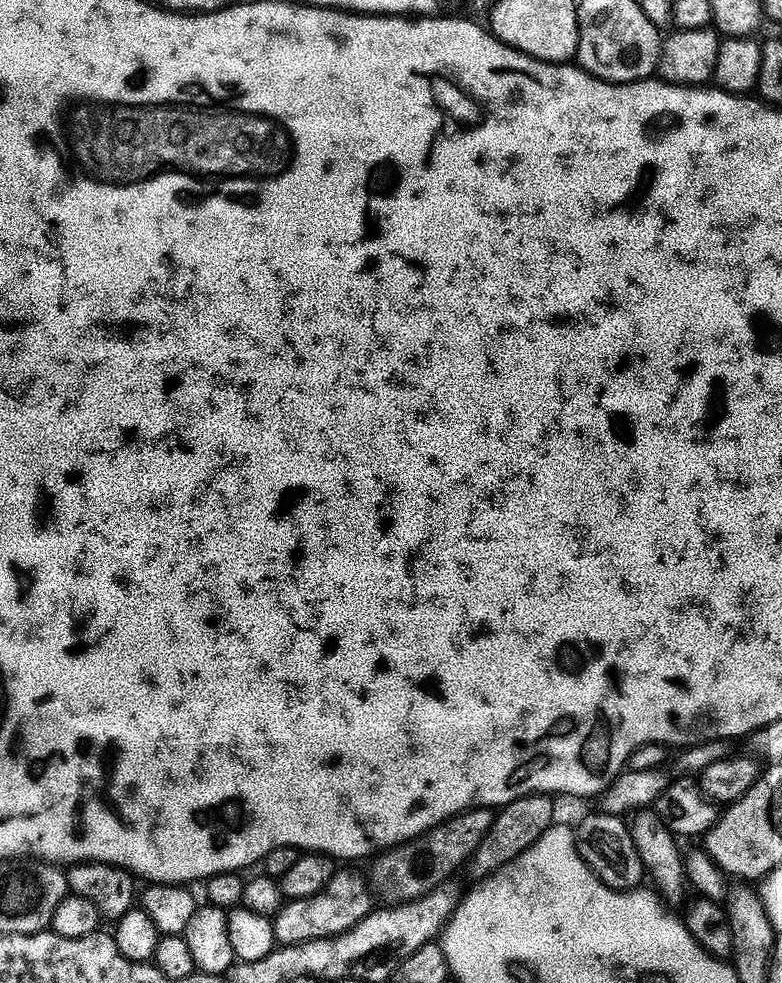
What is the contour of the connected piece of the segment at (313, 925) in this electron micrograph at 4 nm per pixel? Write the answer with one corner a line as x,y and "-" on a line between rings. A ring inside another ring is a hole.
337,871
336,877
329,882
324,892
314,894
314,898
302,898
285,903
280,913
274,917
277,941
284,946
305,944
311,940
341,936
358,926
374,910
374,888
369,877
365,873
364,876
360,872

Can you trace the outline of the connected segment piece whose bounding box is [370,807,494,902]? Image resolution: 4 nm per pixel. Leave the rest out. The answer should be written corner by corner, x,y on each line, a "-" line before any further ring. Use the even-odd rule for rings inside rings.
469,808
467,812
459,812
445,824
440,824
432,831
424,833
417,840
409,840
399,848
385,851
375,861
376,869
370,872
379,895
381,892
388,902
411,902
427,897
433,889
443,885
440,883
447,876
454,875
459,870
460,864
466,863
467,860
469,863
475,857
476,851
490,830
493,819
494,812
491,808

